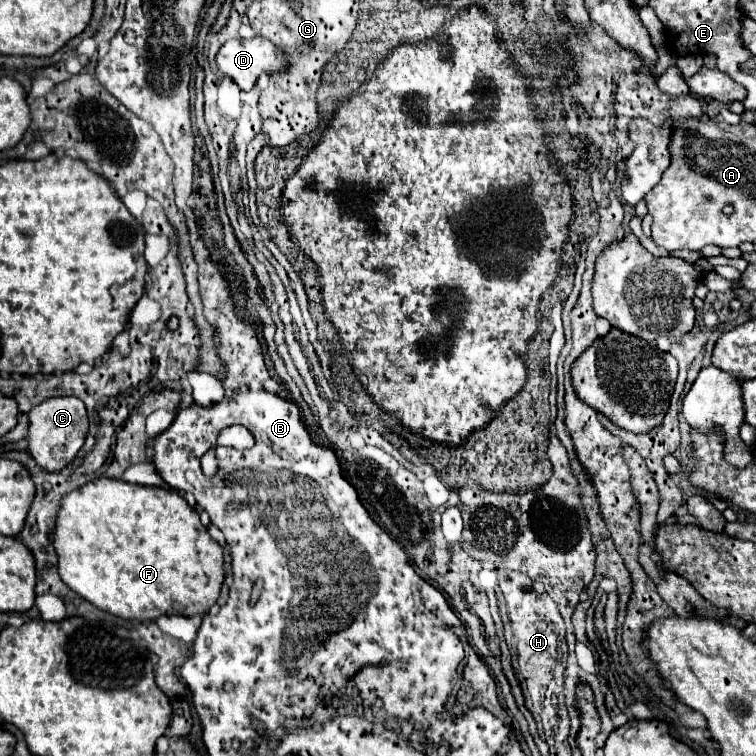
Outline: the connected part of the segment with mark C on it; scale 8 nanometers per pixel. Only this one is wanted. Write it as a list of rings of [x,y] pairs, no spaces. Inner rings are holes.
[[[54,396],[38,406],[34,406],[28,414],[28,454],[34,462],[46,472],[58,472],[68,466],[76,452],[82,448],[88,434],[88,416],[84,410],[84,402],[68,396]]]

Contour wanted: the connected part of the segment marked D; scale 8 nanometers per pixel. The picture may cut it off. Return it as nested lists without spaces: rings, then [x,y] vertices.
[[[264,38],[228,40],[216,54],[218,70],[248,92],[256,84],[262,72],[274,72],[286,68],[282,52],[278,52]]]

